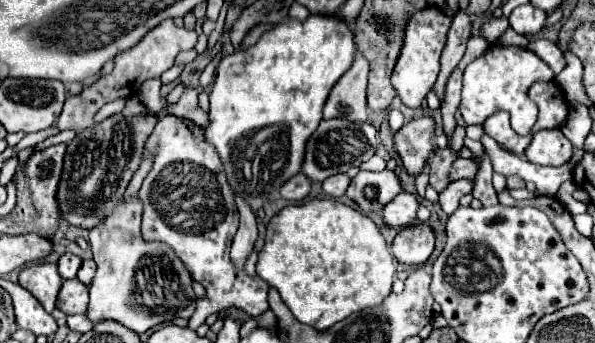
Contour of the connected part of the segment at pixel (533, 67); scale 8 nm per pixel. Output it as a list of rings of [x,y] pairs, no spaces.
[[[491,46],[481,58],[473,60],[465,68],[459,110],[467,124],[483,124],[491,114],[499,110],[515,112],[517,106],[521,106],[521,116],[527,116],[527,120],[537,120],[537,106],[527,98],[527,90],[533,82],[549,80],[553,80],[551,68],[531,50],[515,46]]]

